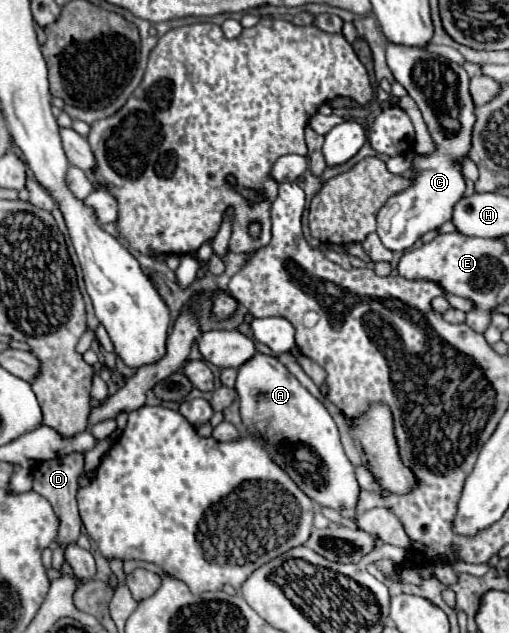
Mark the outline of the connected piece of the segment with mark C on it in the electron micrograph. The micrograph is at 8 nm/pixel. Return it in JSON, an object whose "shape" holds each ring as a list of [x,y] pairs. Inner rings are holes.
{"shape":[[[389,43],[387,45],[387,65],[391,69],[395,81],[399,81],[407,89],[411,99],[417,103],[417,107],[423,115],[423,121],[427,125],[427,131],[435,143],[435,151],[431,151],[427,155],[415,153],[413,165],[411,165],[415,175],[411,177],[411,185],[403,191],[391,195],[377,215],[377,235],[381,237],[383,245],[391,251],[405,251],[405,249],[413,247],[421,239],[423,233],[439,229],[445,221],[449,221],[455,203],[465,193],[465,177],[463,177],[461,163],[467,157],[467,153],[471,151],[471,129],[475,125],[475,103],[471,101],[471,93],[469,93],[467,71],[461,65],[457,65],[441,55],[435,55],[431,51],[421,51],[415,47],[401,47],[401,45]]]}

